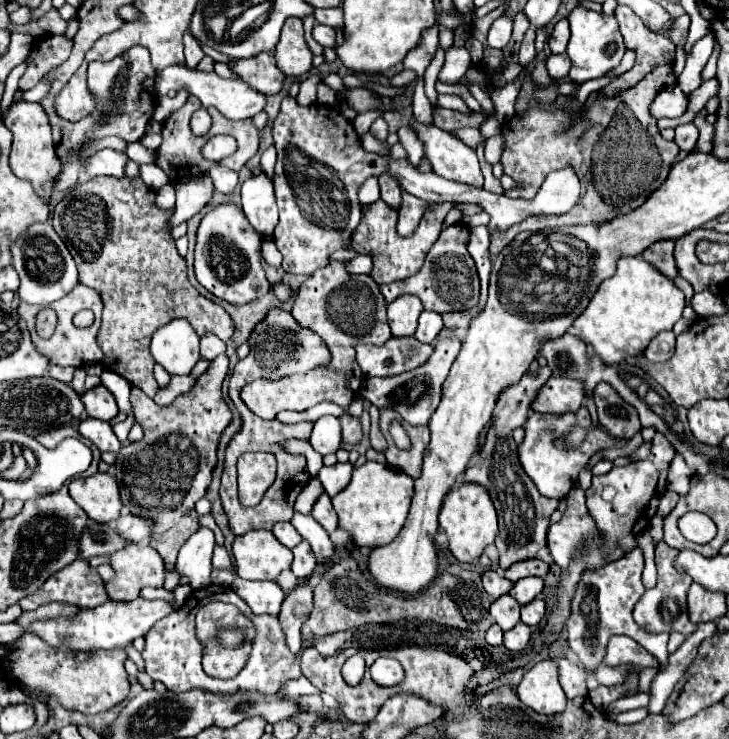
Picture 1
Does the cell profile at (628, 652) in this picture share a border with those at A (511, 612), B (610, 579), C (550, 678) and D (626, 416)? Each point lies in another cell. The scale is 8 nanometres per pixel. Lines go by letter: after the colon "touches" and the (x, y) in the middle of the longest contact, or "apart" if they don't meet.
A: apart
B: touches (634, 641)
C: apart
D: apart

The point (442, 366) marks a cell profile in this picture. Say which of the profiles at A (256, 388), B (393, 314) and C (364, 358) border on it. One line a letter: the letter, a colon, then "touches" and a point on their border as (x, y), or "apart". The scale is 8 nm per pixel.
A: touches (361, 385)
B: apart
C: touches (405, 371)

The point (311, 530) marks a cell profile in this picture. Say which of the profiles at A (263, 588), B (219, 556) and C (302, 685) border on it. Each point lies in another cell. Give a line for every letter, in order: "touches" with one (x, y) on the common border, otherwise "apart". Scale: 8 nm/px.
A: apart
B: apart
C: apart

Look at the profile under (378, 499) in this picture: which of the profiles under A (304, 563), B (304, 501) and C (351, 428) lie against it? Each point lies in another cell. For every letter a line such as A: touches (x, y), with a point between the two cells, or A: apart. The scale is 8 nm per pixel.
A: apart
B: touches (321, 483)
C: apart

